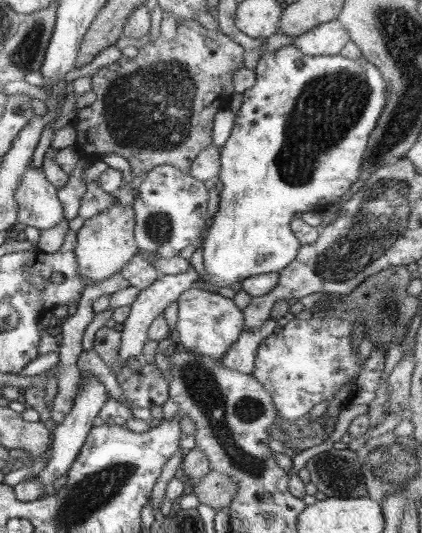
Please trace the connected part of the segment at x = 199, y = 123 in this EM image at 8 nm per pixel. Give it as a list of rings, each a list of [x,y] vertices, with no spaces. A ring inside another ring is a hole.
[[[178,19],[176,38],[167,41],[161,36],[139,48],[135,57],[122,56],[116,63],[101,67],[91,75],[96,99],[92,105],[78,108],[76,113],[76,146],[100,158],[111,153],[125,157],[135,176],[168,164],[188,174],[196,156],[213,144],[212,130],[215,113],[229,107],[235,89],[234,72],[243,66],[244,48],[218,29],[209,31],[196,19]]]

